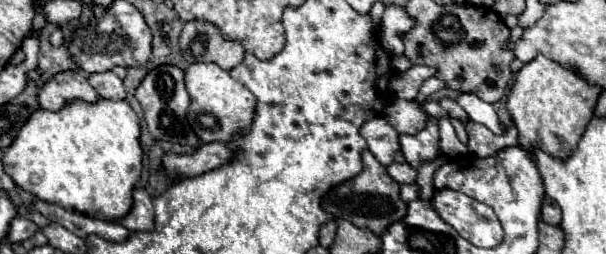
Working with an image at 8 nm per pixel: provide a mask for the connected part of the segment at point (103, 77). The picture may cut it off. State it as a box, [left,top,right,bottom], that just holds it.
[88,72,126,100]

